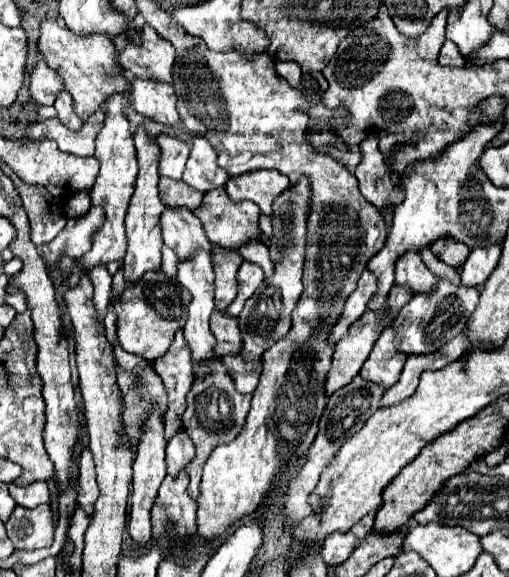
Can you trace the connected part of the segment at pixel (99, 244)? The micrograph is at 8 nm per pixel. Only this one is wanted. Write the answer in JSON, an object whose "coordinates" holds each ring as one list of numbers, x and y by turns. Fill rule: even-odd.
{"coordinates":[[128,93,124,95,112,95,102,109,106,111,106,121,104,127,96,139,96,159,100,161,100,175,94,183,94,187,90,189,90,201,92,205,100,205,104,209,104,225,98,229,96,237,92,237,92,249,82,257,80,261,80,269,74,269,74,273,70,275,68,285,62,285,56,289,56,301,60,305,62,311,62,325,64,325,64,337,68,337,70,333,70,317,66,315,66,301,64,301,64,293,78,285,80,281,80,273,88,273,92,267,96,265,108,265,110,261,122,261,124,253,126,253,126,235,124,235,124,213,128,209,132,191,134,191,134,183,136,183,136,175,138,175,138,161,136,161,136,149,134,149,134,141,130,135,130,123,124,117,124,109,130,107,130,97]]}

